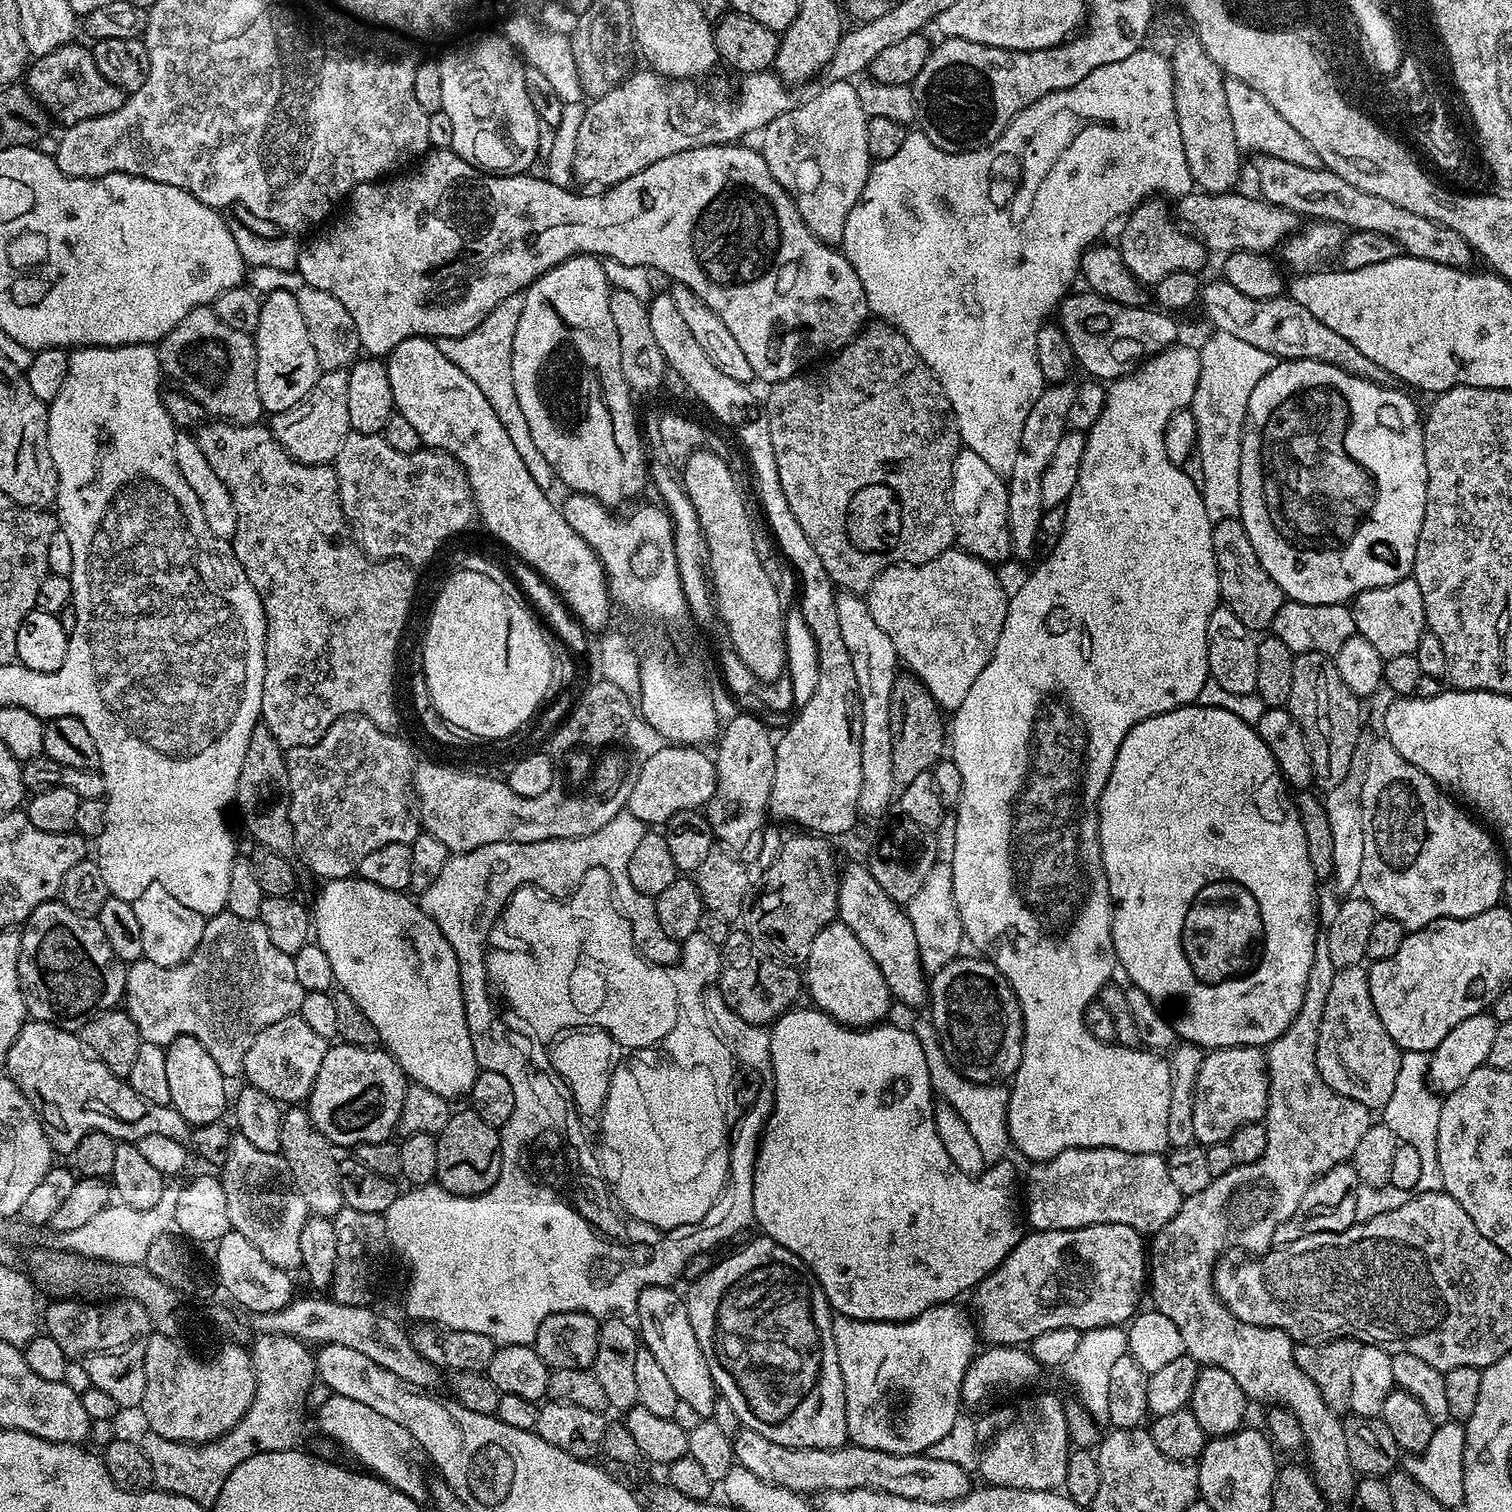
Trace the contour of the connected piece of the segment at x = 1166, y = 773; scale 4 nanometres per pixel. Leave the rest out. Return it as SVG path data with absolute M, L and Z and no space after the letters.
M1194 703L1175 708L1169 712L1163 712L1162 714L1154 714L1150 718L1138 722L1138 726L1131 728L1126 734L1126 738L1122 738L1122 746L1118 746L1118 754L1114 758L1114 766L1110 770L1110 778L1102 790L1102 798L1100 799L1100 849L1102 850L1104 873L1108 879L1108 893L1112 895L1114 950L1122 972L1124 968L1125 974L1132 979L1129 980L1131 987L1142 990L1154 1003L1167 1009L1170 1013L1172 1028L1176 1031L1176 1035L1181 1041L1189 1044L1198 1044L1205 1050L1267 1046L1287 1030L1290 1022L1294 1022L1294 1018L1302 1006L1302 998L1306 994L1306 978L1310 978L1310 962L1314 962L1314 946L1318 935L1318 929L1316 929L1316 887L1318 887L1318 881L1314 874L1314 866L1310 866L1310 854L1306 850L1306 834L1302 830L1302 822L1298 818L1298 810L1295 803L1289 799L1288 793L1290 796L1290 788L1285 783L1285 778L1280 772L1279 764L1275 760L1274 754L1271 753L1270 747L1262 740L1253 725L1246 723L1242 718L1231 713L1230 710Z

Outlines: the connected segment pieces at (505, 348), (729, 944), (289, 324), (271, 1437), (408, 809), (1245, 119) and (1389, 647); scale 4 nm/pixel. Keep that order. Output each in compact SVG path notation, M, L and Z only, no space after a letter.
M523 295L506 298L502 302L498 302L498 306L494 310L490 310L490 314L483 322L474 330L470 330L470 334L442 336L439 337L438 343L442 354L446 354L446 358L450 358L450 362L454 362L454 366L458 366L458 370L462 370L462 374L466 374L466 378L470 378L470 382L474 382L474 386L478 386L478 390L482 390L482 394L486 394L486 402L490 402L490 406L494 406L494 414L498 414L498 422L502 422L502 426L506 426L506 434L510 434L510 442L514 442L514 450L518 450L518 454L522 454L522 462L526 462L526 470L530 470L530 478L534 478L534 482L538 482L540 488L548 490L551 489L551 484L557 483L556 472L550 466L550 462L546 462L546 458L542 458L538 446L534 446L530 426L526 426L526 417L522 414L522 406L518 406L518 394L514 394L512 339L516 333L518 318L522 318L523 305Z
M743 930L729 931L726 942L720 947L721 954L721 970L718 979L718 987L722 998L726 1002L726 1006L730 1006L730 1010L734 1010L734 1014L738 1014L738 1018L742 1018L751 1024L771 1025L785 1012L789 1011L797 1003L796 1000L802 996L802 976L795 972L795 967L789 966L787 963L781 962L773 956L768 950L765 950L759 943L752 940Z
M286 290L269 292L261 299L260 305L262 314L258 314L258 330L254 334L258 398L265 413L273 414L288 411L302 402L322 369L318 354L314 354L310 334L306 334L306 321L302 319L302 310L298 310L296 293Z
M265 1333L255 1338L257 1340L250 1344L250 1355L252 1367L256 1370L256 1393L250 1410L246 1410L243 1418L225 1436L219 1436L209 1444L183 1444L149 1431L143 1433L144 1437L139 1437L138 1443L150 1462L152 1479L159 1491L190 1498L208 1510L218 1498L226 1478L230 1478L230 1470L234 1470L234 1466L242 1466L242 1462L246 1462L246 1458L254 1458L254 1454L290 1452L299 1445L296 1443L304 1436L304 1407L308 1404L308 1391L311 1390L312 1380L314 1384L316 1376L316 1357L313 1349L305 1341L289 1336Z
M344 716L341 720L335 720L330 726L330 730L326 730L326 734L322 739L310 746L302 746L301 748L287 749L288 757L288 777L290 778L290 794L292 801L290 802L290 822L294 830L294 838L296 839L295 851L300 852L300 856L304 859L304 864L316 876L321 876L321 881L343 880L351 877L357 871L362 862L362 858L366 858L366 854L371 854L373 850L379 850L382 846L390 846L391 844L412 845L414 838L418 838L421 834L421 820L419 815L414 811L414 791L413 791L413 772L416 771L418 758L412 753L412 748L407 744L404 736L392 736L389 732L378 730L378 726L374 726L374 722L370 722L364 716Z
M1231 78L1225 79L1224 90L1226 106L1230 106L1230 118L1234 122L1236 141L1245 153L1256 152L1307 168L1317 167L1318 161L1312 155L1312 147L1306 138L1302 138L1302 134L1298 134L1298 130L1294 130L1294 126L1290 126L1290 122L1286 122L1286 118L1282 118L1282 114L1278 114L1278 110L1274 110L1274 106L1270 106L1262 94L1258 94L1258 90L1246 86L1246 82Z
M1415 578L1399 580L1390 586L1360 592L1351 601L1350 607L1356 635L1366 638L1366 642L1370 642L1370 646L1374 646L1374 650L1378 650L1378 654L1385 658L1415 653L1418 642L1425 634L1422 590L1418 590Z

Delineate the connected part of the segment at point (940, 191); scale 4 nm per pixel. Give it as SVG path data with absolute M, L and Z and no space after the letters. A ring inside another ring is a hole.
M1140 48L1130 54L1130 58L1122 58L1122 62L1098 66L1098 70L1086 74L1082 82L1061 92L1046 94L1038 102L1026 106L1026 110L1019 112L1008 123L1004 133L985 148L973 152L938 150L938 146L934 146L934 142L930 142L930 138L926 138L923 132L909 131L898 154L877 160L869 167L866 186L862 186L862 194L854 210L850 210L850 218L846 220L842 251L854 266L858 282L862 282L862 290L866 290L869 313L873 317L880 316L876 318L891 324L904 336L930 371L940 372L938 380L944 380L942 388L948 388L948 396L952 396L952 412L956 416L963 447L974 450L974 454L979 454L993 470L1005 478L1010 470L1014 470L1014 461L1018 459L1018 442L1022 442L1022 426L1026 426L1026 414L1030 414L1030 406L1038 402L1046 387L1044 375L1038 366L1038 330L1049 319L1048 311L1051 308L1053 311L1069 295L1071 288L1068 287L1072 279L1077 279L1080 257L1084 255L1085 241L1080 241L1079 234L1072 232L1072 212L1078 223L1089 224L1092 228L1104 228L1111 220L1119 221L1127 217L1133 208L1145 200L1159 196L1181 198L1193 191L1192 175L1186 166L1186 154L1182 146L1182 130L1178 130L1172 65L1165 53L1163 56L1160 52L1151 52L1150 48ZM1044 156L1056 156L1049 162L1048 168L1044 168Z

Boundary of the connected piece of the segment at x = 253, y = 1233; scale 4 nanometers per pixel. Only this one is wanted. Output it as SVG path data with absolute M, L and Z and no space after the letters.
M239 1134L233 1135L230 1142L230 1154L218 1172L218 1179L222 1190L226 1190L226 1214L230 1214L231 1231L242 1234L250 1243L262 1253L262 1258L283 1272L295 1273L302 1262L300 1238L302 1226L306 1226L310 1215L306 1206L306 1198L297 1190L294 1178L290 1174L290 1166L286 1166L280 1152L258 1150L251 1142L246 1142Z

